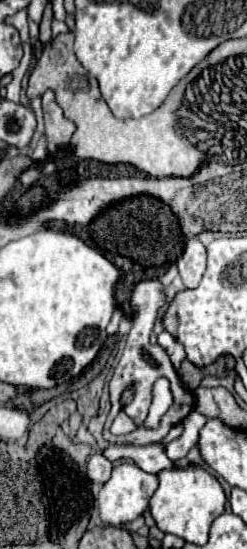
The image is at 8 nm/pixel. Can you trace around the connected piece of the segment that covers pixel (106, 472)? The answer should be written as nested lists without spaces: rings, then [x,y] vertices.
[[[94,454],[90,460],[88,460],[88,478],[96,484],[104,484],[108,482],[110,478],[110,472],[112,472],[112,462],[108,458],[104,458],[102,454]]]

